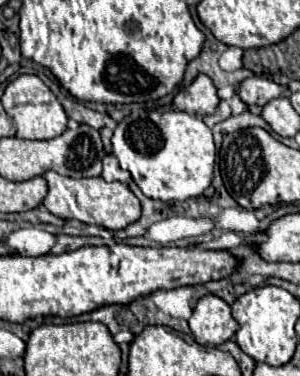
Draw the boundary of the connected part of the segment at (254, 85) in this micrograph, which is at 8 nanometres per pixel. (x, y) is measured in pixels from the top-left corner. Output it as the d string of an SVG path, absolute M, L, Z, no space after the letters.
M251 76L251 78L243 80L243 84L239 84L237 96L239 96L245 104L265 106L269 100L283 96L283 86L275 84L275 82L269 80L269 78Z

